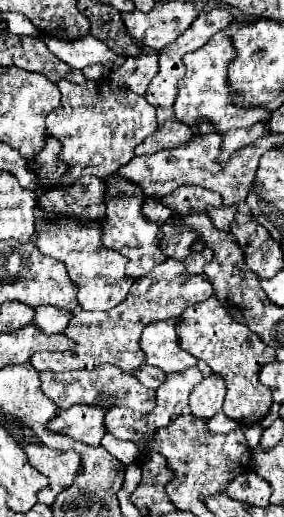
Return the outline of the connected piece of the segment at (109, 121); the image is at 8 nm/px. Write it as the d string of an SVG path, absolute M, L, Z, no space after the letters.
M108 77L86 79L82 85L60 79L56 81L56 87L62 93L62 103L48 115L46 127L60 139L60 159L68 163L68 175L64 175L56 187L70 185L84 175L106 179L126 165L134 157L134 149L158 129L156 109L146 101L146 97L136 95L128 87L114 85Z

